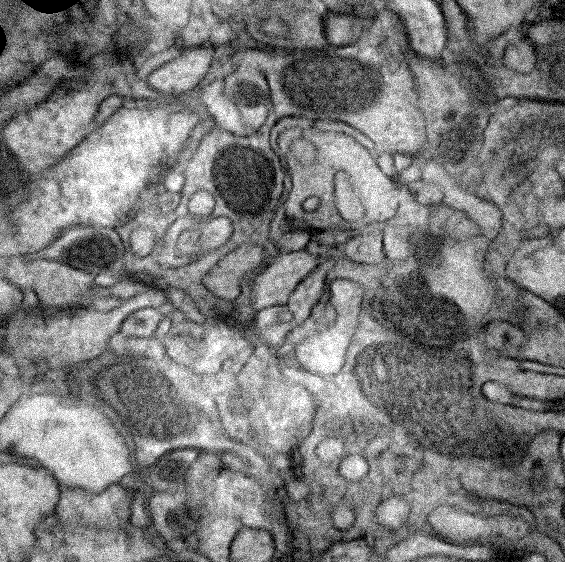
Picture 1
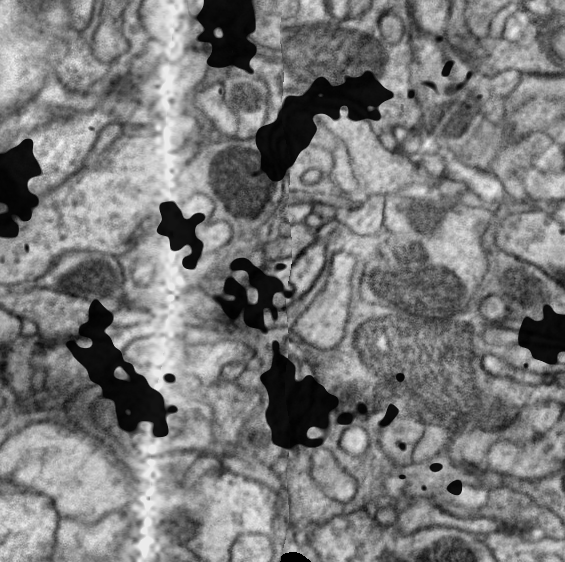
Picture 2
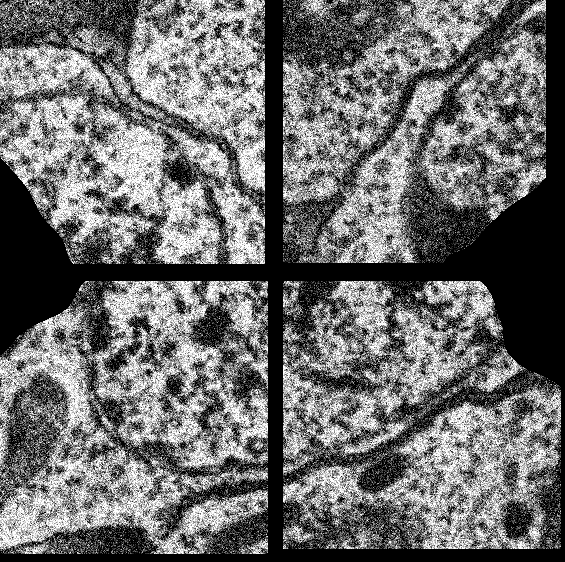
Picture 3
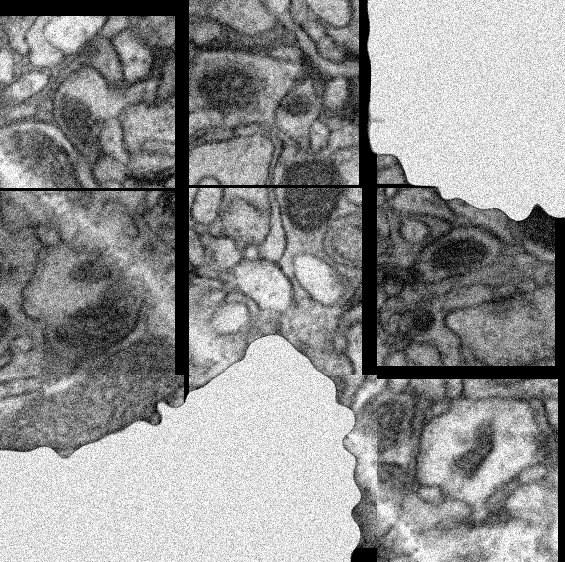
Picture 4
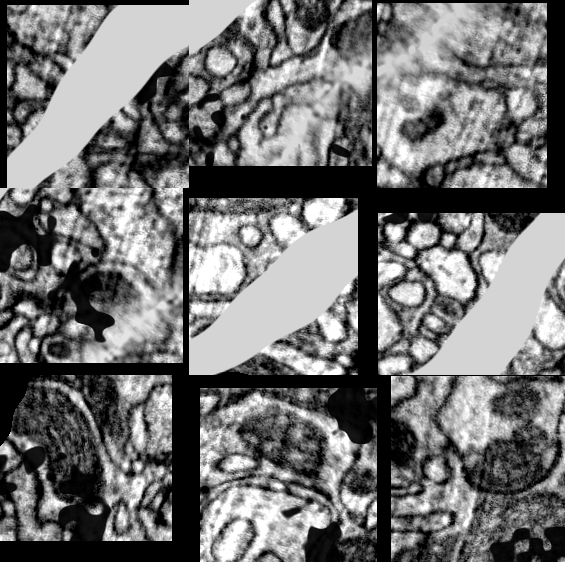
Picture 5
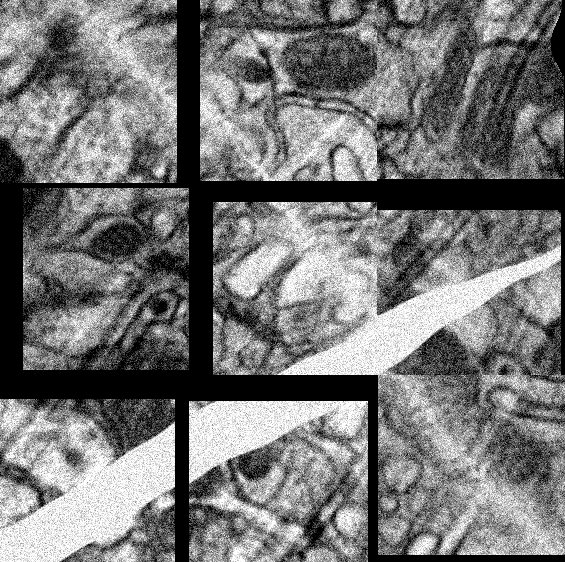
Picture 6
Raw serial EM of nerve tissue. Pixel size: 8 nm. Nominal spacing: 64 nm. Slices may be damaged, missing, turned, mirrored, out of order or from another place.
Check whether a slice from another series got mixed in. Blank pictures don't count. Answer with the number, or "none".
3

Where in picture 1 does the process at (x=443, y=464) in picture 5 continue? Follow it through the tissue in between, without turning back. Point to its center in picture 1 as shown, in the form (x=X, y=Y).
(x=499, y=335)

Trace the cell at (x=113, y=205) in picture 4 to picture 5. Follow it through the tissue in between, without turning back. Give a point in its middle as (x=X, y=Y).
(x=121, y=521)

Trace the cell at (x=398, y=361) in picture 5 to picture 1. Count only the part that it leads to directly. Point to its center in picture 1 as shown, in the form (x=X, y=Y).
(x=313, y=384)

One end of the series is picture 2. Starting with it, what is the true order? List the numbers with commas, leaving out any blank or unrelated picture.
2, 1, 6, 5, 4

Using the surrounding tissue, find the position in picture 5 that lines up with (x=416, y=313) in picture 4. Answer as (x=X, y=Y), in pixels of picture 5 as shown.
(x=54, y=339)

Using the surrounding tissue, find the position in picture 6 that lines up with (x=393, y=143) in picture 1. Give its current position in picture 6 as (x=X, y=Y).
(x=380, y=117)

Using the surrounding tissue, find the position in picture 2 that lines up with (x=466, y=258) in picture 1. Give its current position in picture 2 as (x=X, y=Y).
(x=467, y=230)

